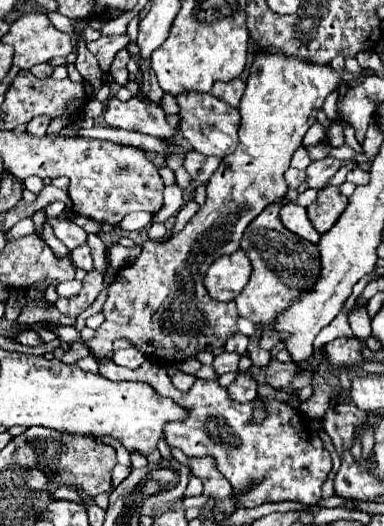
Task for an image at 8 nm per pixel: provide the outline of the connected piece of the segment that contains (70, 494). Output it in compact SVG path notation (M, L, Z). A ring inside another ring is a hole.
M65 486L60 487L55 492L51 493L51 495L55 499L71 499L72 501L74 501L74 502L78 503L79 505L82 505L83 507L85 507L85 509L87 510L87 505L82 503L77 492L72 490L69 487L65 487Z

